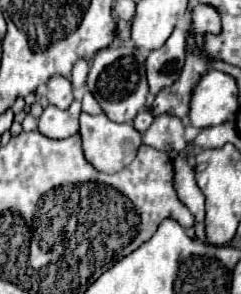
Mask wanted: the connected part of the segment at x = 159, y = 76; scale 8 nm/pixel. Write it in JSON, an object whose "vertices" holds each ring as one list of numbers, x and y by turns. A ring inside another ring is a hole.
{"vertices":[[182,20,172,36,166,40,162,48,156,48,146,58,146,78,150,84,150,94,158,94,162,88,170,86,182,66,184,66,184,52,186,50,186,20]]}

